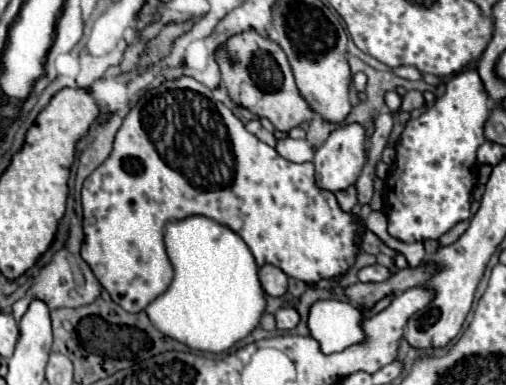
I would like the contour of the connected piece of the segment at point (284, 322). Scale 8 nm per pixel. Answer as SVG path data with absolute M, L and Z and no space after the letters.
M279 308L275 312L275 322L277 322L279 330L291 330L297 326L299 314L295 312L295 308Z

